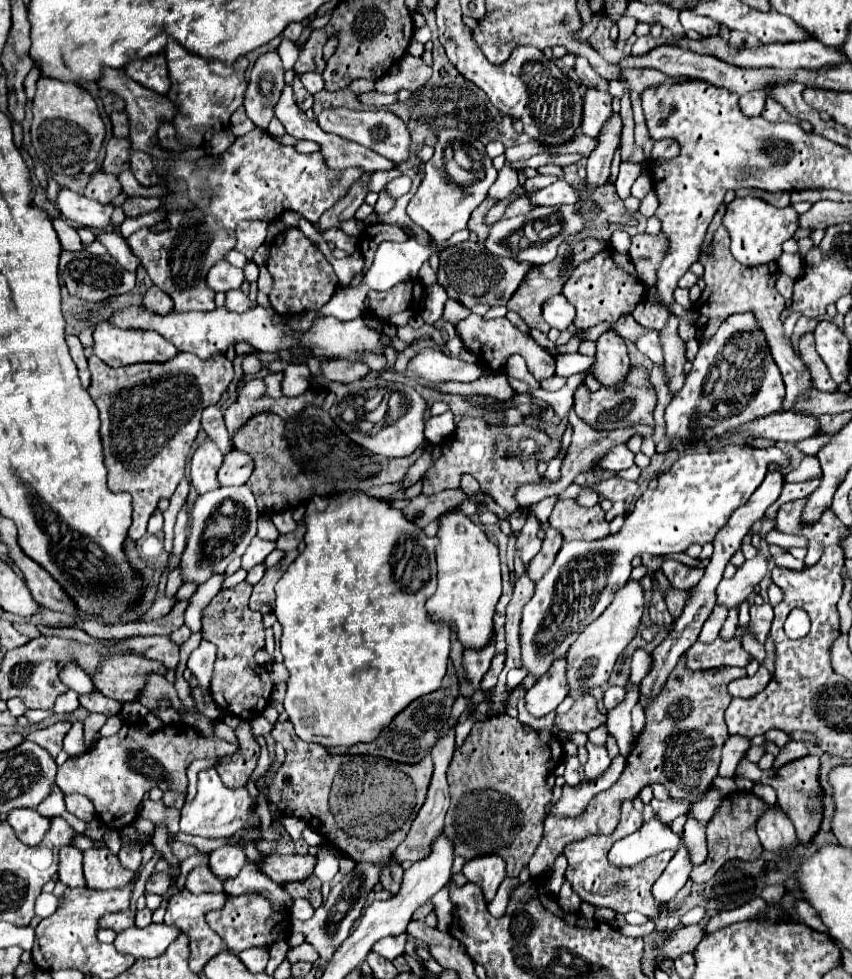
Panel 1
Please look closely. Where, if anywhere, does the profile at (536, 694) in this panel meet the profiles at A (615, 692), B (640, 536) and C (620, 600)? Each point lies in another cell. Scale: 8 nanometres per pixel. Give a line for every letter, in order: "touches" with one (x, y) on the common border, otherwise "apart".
A: apart
B: touches (550, 666)
C: touches (565, 672)

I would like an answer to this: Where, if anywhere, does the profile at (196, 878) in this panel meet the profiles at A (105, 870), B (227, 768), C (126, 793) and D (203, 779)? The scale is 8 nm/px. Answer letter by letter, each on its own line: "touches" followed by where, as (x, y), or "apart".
A: apart
B: apart
C: apart
D: apart

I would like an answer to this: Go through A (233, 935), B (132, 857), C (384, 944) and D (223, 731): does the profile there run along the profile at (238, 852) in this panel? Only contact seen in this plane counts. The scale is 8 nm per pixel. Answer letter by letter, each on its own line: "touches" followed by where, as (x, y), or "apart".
A: apart
B: apart
C: apart
D: apart

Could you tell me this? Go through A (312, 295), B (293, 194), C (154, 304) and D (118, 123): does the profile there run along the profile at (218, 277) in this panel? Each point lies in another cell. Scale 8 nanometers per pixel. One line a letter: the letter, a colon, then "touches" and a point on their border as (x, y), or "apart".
A: apart
B: touches (207, 275)
C: apart
D: apart

